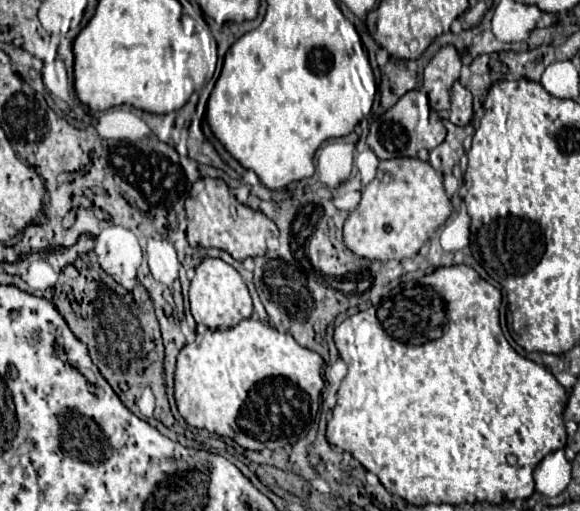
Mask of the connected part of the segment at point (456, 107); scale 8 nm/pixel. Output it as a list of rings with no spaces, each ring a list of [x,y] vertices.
[[[459,82],[453,84],[451,88],[451,110],[449,110],[449,120],[457,126],[467,126],[473,116],[473,104],[471,104],[471,92],[461,86]]]

